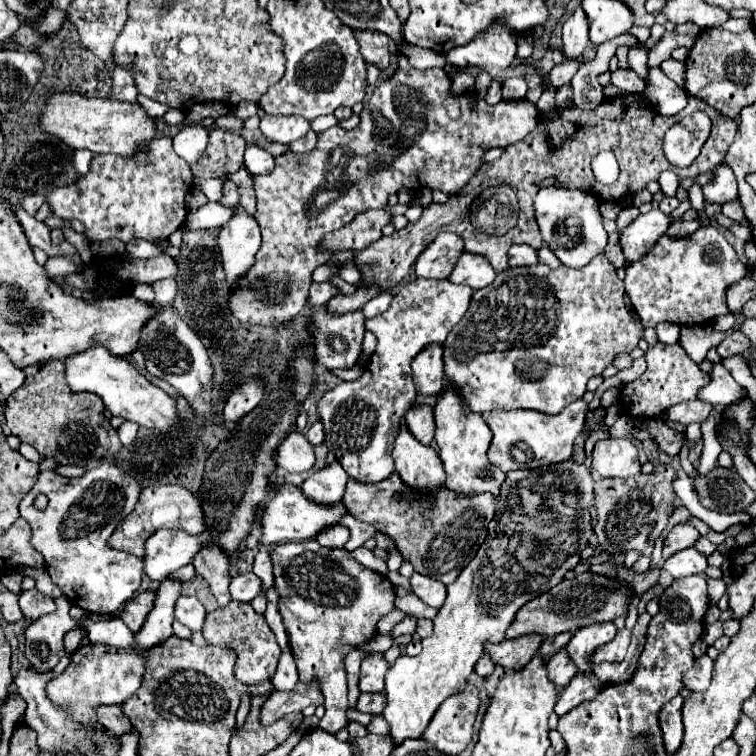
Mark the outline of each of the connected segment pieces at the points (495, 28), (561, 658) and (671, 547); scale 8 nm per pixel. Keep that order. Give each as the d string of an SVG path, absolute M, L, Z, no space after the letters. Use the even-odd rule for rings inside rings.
M493 23L485 33L481 33L481 37L477 37L477 41L471 41L465 47L455 47L445 57L459 69L469 65L509 69L517 51L515 39L517 35L509 33L505 25Z
M561 649L557 655L553 655L547 661L547 677L549 681L553 681L553 685L557 685L557 691L563 691L569 681L575 677L575 665L573 661L567 657L565 649Z
M687 523L675 525L673 531L667 535L665 539L665 547L663 547L663 559L673 557L673 553L679 553L681 549L689 549L695 545L695 541L699 539L699 531Z

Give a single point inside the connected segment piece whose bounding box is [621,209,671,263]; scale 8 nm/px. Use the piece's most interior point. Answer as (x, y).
(639, 236)

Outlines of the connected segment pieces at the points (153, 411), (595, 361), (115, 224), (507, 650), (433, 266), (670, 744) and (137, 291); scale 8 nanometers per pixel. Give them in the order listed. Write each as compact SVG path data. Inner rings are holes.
M93 345L85 353L69 357L65 363L65 381L73 393L95 393L103 399L105 407L113 415L121 415L127 421L135 421L143 427L153 429L169 429L177 421L177 409L173 397L169 397L163 389L155 387L149 379L145 379L125 357L117 357L105 349L105 345Z
M597 255L583 269L569 269L565 265L561 265L559 269L549 269L543 263L531 265L531 267L505 269L503 273L497 275L497 279L493 281L493 285L489 285L489 289L479 289L479 291L473 293L471 305L469 305L465 317L459 321L457 327L453 327L453 331L445 339L445 343L443 343L445 377L463 393L463 399L465 399L465 403L469 405L469 409L473 413L489 413L489 411L495 411L495 409L505 409L505 411L511 411L511 409L535 409L535 411L541 411L541 413L555 415L555 413L563 411L569 403L583 397L589 377L601 375L601 371L611 365L615 355L631 353L637 347L637 343L641 341L645 327L641 325L641 319L637 317L637 313L631 313L627 309L623 295L625 295L623 281L617 277L615 267L607 261L605 255Z
M155 137L133 157L95 155L89 173L67 187L59 187L47 195L53 215L61 219L79 219L91 241L121 239L129 243L133 237L147 241L167 239L187 217L185 195L193 187L193 173L185 159L173 151L171 137Z
M531 633L531 635L517 637L517 639L505 639L497 645L485 643L485 653L489 653L489 657L497 665L519 671L533 659L533 655L537 655L541 641L543 641L543 635Z
M439 233L415 263L415 275L423 279L447 279L463 253L463 239L455 233Z
M675 697L669 701L661 713L661 731L663 731L663 741L667 755L677 753L677 747L681 747L681 737L683 737L683 725L681 725L681 709L683 709L683 697Z
M145 283L134 284L130 289L130 295L147 303L153 302L155 297L152 287Z

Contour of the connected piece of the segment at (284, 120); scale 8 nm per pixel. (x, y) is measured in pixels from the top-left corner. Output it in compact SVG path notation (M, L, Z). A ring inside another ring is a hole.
M265 115L261 117L261 133L277 143L293 143L299 141L301 137L305 137L305 133L311 129L309 121L305 121L303 117L273 117L273 115Z

